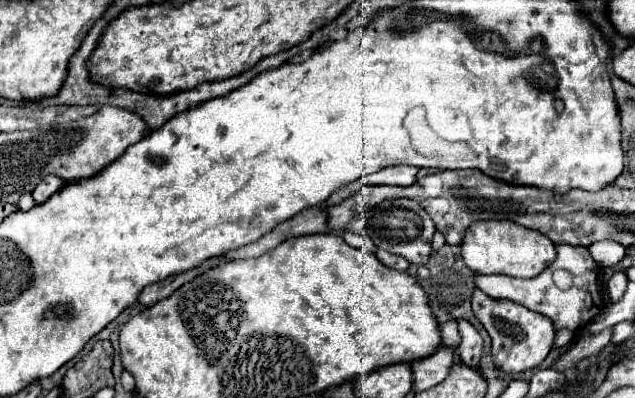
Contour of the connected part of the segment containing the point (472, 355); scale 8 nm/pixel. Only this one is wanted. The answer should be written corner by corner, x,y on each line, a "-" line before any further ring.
459,319
459,331
461,331
461,345
457,347
459,355
461,355
461,363
479,371
479,359
481,359
481,353
483,353
483,339
481,335
477,333
477,329
467,323
465,319

